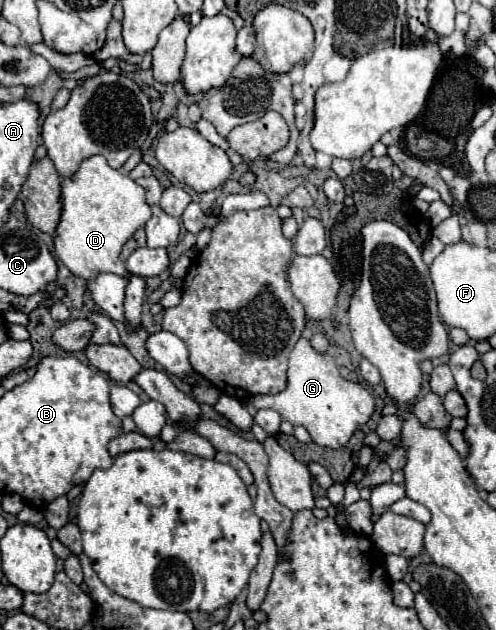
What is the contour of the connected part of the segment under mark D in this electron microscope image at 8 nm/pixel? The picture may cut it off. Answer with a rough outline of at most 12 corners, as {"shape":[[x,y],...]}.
{"shape":[[104,156],[62,180],[54,252],[84,280],[126,276],[152,216]]}

